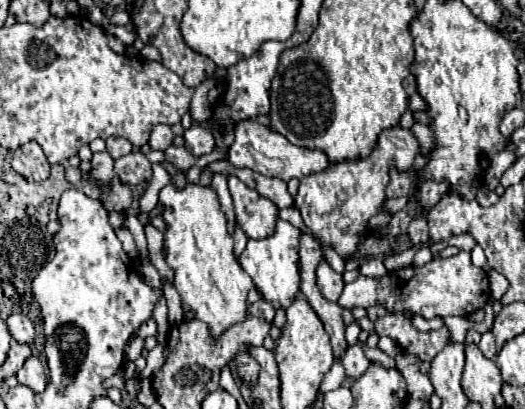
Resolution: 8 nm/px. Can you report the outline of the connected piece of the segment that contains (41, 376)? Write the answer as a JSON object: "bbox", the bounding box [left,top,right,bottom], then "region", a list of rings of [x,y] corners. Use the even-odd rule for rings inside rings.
{"bbox":[16,356,46,392],"region":[[[30,356],[24,362],[24,366],[22,366],[22,370],[18,372],[16,378],[18,378],[20,384],[32,388],[34,392],[42,392],[46,388],[46,372],[44,372],[42,362],[36,356]]]}

